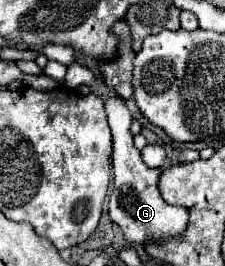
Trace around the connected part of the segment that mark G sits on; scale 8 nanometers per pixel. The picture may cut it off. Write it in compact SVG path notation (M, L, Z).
M116 92L110 96L102 96L104 110L108 114L108 124L112 130L112 166L114 166L114 192L112 200L108 202L110 218L114 224L118 224L124 232L124 240L128 246L146 246L150 242L166 242L174 238L182 238L186 234L188 226L188 208L184 206L170 206L162 200L158 190L158 180L162 170L160 168L148 168L142 158L140 150L132 142L132 114L126 106L126 100L120 98Z

